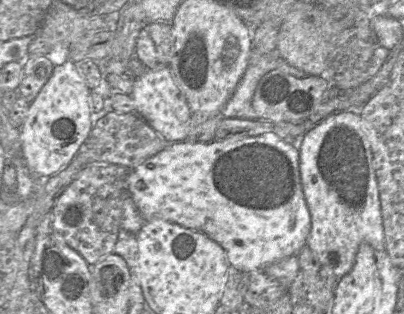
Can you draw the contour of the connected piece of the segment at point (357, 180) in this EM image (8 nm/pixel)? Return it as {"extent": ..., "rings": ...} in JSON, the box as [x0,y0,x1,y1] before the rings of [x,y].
{"extent":[299,111,385,279],"rings":[[[340,111],[309,129],[299,149],[302,188],[311,226],[306,245],[338,279],[349,273],[362,243],[385,250],[383,217],[373,153],[359,114]]]}

